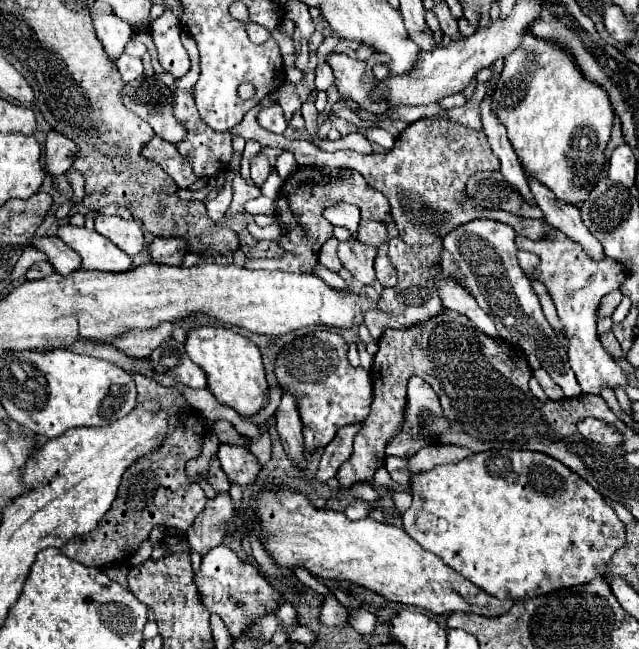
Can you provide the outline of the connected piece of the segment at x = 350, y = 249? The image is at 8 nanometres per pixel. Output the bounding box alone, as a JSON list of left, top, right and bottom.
[338,236,376,284]

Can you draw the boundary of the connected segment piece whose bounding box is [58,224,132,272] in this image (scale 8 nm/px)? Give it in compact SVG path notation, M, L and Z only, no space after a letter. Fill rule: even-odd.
M66 224L58 230L58 238L66 242L76 254L80 254L80 270L128 272L132 268L132 258L96 230L90 232L86 228Z

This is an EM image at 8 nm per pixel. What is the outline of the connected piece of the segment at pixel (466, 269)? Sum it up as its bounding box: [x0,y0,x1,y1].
[444,220,580,398]

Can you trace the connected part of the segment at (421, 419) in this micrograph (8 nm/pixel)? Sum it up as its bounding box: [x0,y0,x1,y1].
[386,376,448,456]

